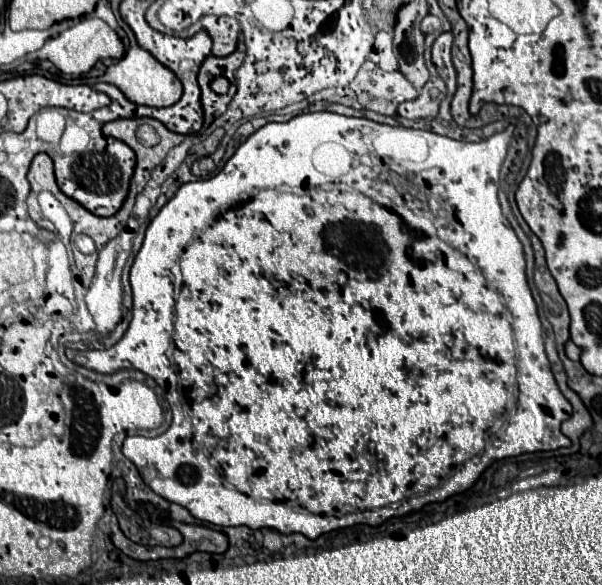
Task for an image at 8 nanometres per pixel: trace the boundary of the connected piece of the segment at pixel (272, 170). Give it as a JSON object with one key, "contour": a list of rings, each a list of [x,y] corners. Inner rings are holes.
{"contour":[[[321,111],[321,113],[301,113],[301,115],[297,115],[297,117],[293,117],[293,119],[291,119],[291,121],[287,121],[287,123],[267,123],[267,125],[265,125],[265,127],[261,127],[261,129],[259,129],[259,131],[255,131],[255,133],[253,133],[253,135],[251,135],[251,137],[249,137],[249,139],[247,139],[247,141],[245,141],[245,143],[241,143],[241,145],[239,145],[239,149],[237,149],[237,151],[235,151],[235,155],[233,155],[233,157],[231,157],[231,159],[229,159],[229,161],[227,161],[227,163],[225,163],[225,167],[223,167],[223,169],[221,169],[221,171],[219,171],[219,173],[217,173],[217,175],[215,175],[215,177],[211,177],[211,179],[199,179],[199,181],[193,181],[193,183],[185,183],[185,185],[181,185],[181,187],[179,187],[179,191],[177,191],[177,193],[175,193],[175,197],[173,197],[173,199],[171,199],[171,201],[169,201],[169,203],[167,203],[167,205],[165,205],[165,207],[163,207],[163,209],[161,209],[161,211],[159,211],[159,213],[157,213],[157,217],[153,217],[153,221],[151,221],[151,223],[149,223],[149,227],[147,227],[147,233],[145,233],[145,241],[143,241],[143,245],[141,245],[141,249],[139,249],[139,253],[137,253],[137,255],[135,255],[135,259],[134,259],[134,261],[133,261],[133,265],[131,265],[131,289],[132,289],[132,296],[133,296],[133,306],[132,306],[132,319],[131,319],[131,323],[129,323],[129,329],[127,329],[127,333],[125,333],[125,335],[123,335],[123,339],[121,339],[121,341],[119,341],[119,343],[115,343],[115,345],[113,345],[113,347],[111,347],[111,349],[103,349],[103,351],[95,351],[95,349],[91,349],[91,351],[83,351],[83,353],[81,353],[81,351],[73,351],[73,349],[67,349],[67,359],[69,359],[69,361],[73,361],[73,363],[77,363],[77,365],[83,365],[83,367],[87,367],[87,369],[91,369],[91,371],[97,371],[97,373],[115,373],[115,371],[121,371],[121,369],[137,369],[137,371],[141,371],[141,373],[145,373],[145,375],[149,375],[149,377],[153,377],[153,379],[155,379],[155,381],[157,381],[157,385],[161,385],[161,387],[163,387],[163,389],[165,389],[165,391],[167,391],[167,401],[169,401],[169,403],[171,403],[171,411],[173,411],[173,423],[171,423],[171,427],[169,427],[169,431],[167,431],[167,433],[163,433],[163,435],[161,435],[161,437],[154,437],[154,438],[146,438],[146,437],[141,437],[141,435],[137,435],[137,437],[127,437],[127,439],[125,439],[125,441],[123,441],[123,455],[125,455],[125,457],[127,457],[127,459],[129,459],[129,461],[133,461],[133,463],[135,463],[135,465],[137,465],[137,469],[139,469],[139,473],[141,473],[141,477],[143,477],[143,481],[145,481],[145,483],[147,483],[147,485],[149,485],[149,487],[151,487],[151,489],[153,489],[153,491],[155,491],[155,493],[157,493],[157,495],[161,495],[161,497],[165,497],[165,499],[167,499],[167,501],[173,501],[173,503],[179,503],[179,505],[183,505],[183,507],[187,507],[187,509],[189,509],[189,511],[191,511],[191,513],[193,513],[193,517],[197,517],[197,519],[201,519],[201,521],[207,521],[207,523],[213,523],[213,525],[247,525],[247,527],[251,527],[251,529],[263,529],[263,527],[269,527],[269,529],[277,529],[277,531],[279,531],[279,533],[303,533],[303,535],[305,535],[305,537],[309,537],[309,539],[317,539],[317,537],[319,537],[319,535],[321,535],[321,533],[327,533],[327,531],[333,531],[333,529],[343,529],[343,527],[351,527],[351,525],[359,525],[359,523],[367,523],[367,525],[381,525],[381,523],[383,523],[383,521],[387,521],[387,519],[391,519],[391,517],[401,517],[401,515],[407,515],[407,513],[413,513],[413,511],[419,511],[419,509],[421,509],[421,507],[423,507],[423,505],[427,505],[427,503],[435,503],[435,501],[443,501],[443,499],[447,499],[447,497],[449,497],[449,495],[453,495],[453,493],[459,493],[459,492],[461,492],[461,491],[462,491],[462,492],[463,492],[463,491],[466,491],[466,490],[467,490],[467,489],[469,489],[469,488],[471,488],[471,487],[472,487],[472,486],[473,486],[473,485],[474,485],[474,484],[475,484],[475,481],[477,481],[477,479],[478,479],[478,478],[479,478],[479,477],[480,477],[480,476],[481,476],[481,473],[483,473],[483,471],[485,471],[485,469],[487,469],[487,467],[489,467],[489,466],[490,466],[490,465],[491,465],[491,462],[495,462],[495,461],[498,461],[498,460],[502,460],[502,459],[507,459],[507,457],[515,457],[515,455],[523,455],[523,453],[535,453],[535,451],[551,451],[551,449],[559,449],[559,447],[569,447],[569,445],[571,445],[571,439],[569,439],[569,437],[565,437],[565,435],[563,435],[563,433],[561,433],[561,423],[563,423],[563,421],[565,421],[565,419],[569,419],[569,417],[571,417],[571,413],[573,413],[573,407],[571,407],[571,403],[569,403],[569,401],[567,401],[567,399],[565,399],[565,397],[563,397],[563,395],[561,395],[561,391],[559,391],[559,387],[557,387],[557,383],[555,383],[555,379],[553,379],[553,373],[551,373],[551,365],[549,365],[549,359],[547,359],[547,355],[545,355],[545,343],[543,343],[543,327],[541,327],[541,321],[539,321],[539,315],[537,315],[537,305],[535,305],[535,301],[533,301],[533,295],[531,295],[531,289],[529,289],[529,285],[527,285],[527,279],[525,279],[525,257],[523,257],[523,245],[521,245],[521,241],[519,241],[519,239],[517,239],[517,235],[515,235],[515,231],[513,231],[513,227],[511,227],[511,225],[509,225],[509,221],[507,221],[507,219],[505,219],[505,217],[503,217],[503,213],[501,213],[501,205],[499,205],[499,199],[497,199],[497,191],[499,191],[499,171],[501,171],[501,165],[503,165],[503,161],[505,161],[505,155],[507,155],[507,149],[509,149],[509,145],[510,145],[510,143],[511,143],[511,137],[513,137],[513,131],[514,131],[514,129],[515,129],[515,126],[514,126],[514,125],[512,125],[512,124],[510,124],[510,125],[509,125],[509,126],[508,126],[508,127],[507,127],[507,128],[506,128],[506,129],[505,129],[505,131],[503,131],[503,133],[495,133],[495,135],[493,135],[493,137],[489,137],[489,139],[485,139],[485,141],[479,141],[479,143],[465,143],[465,141],[455,141],[455,139],[449,139],[449,137],[443,137],[443,135],[437,135],[437,133],[431,133],[431,131],[419,131],[419,129],[407,129],[407,127],[389,127],[389,125],[379,125],[379,123],[375,123],[375,121],[369,121],[369,119],[365,119],[365,117],[359,117],[359,119],[357,119],[357,117],[345,117],[345,115],[337,115],[337,113],[329,113],[329,111]],[[381,141],[389,141],[389,153],[381,153],[381,149],[377,149],[377,157],[379,157],[379,159],[381,159],[381,163],[383,163],[383,165],[389,165],[389,161],[413,161],[413,169],[441,169],[441,195],[429,195],[429,193],[425,193],[425,185],[423,185],[423,191],[421,191],[421,187],[419,187],[419,186],[418,186],[418,185],[415,185],[415,183],[414,183],[414,184],[413,184],[413,183],[410,183],[410,181],[408,181],[408,192],[407,192],[407,194],[400,194],[400,195],[399,195],[399,193],[398,193],[398,191],[395,191],[395,190],[394,190],[394,188],[393,188],[393,186],[390,186],[390,185],[385,185],[385,189],[383,189],[383,191],[369,191],[369,189],[367,189],[367,193],[357,193],[357,189],[365,189],[365,185],[369,185],[369,181],[373,181],[373,175],[371,175],[371,173],[369,173],[369,175],[365,175],[365,171],[363,171],[363,173],[361,173],[361,171],[359,171],[359,175],[355,175],[355,169],[357,169],[357,167],[361,167],[361,165],[355,165],[355,161],[357,161],[357,159],[359,159],[359,161],[361,161],[361,159],[369,159],[369,149],[373,149],[373,145],[381,145]],[[171,261],[179,261],[179,265],[181,265],[181,271],[183,271],[183,289],[181,289],[181,293],[179,293],[179,297],[177,297],[177,305],[175,305],[175,317],[177,317],[177,323],[175,323],[175,327],[177,327],[177,329],[175,329],[175,335],[173,335],[173,301],[175,301],[175,287],[173,287],[173,277],[171,277]],[[497,269],[505,269],[505,271],[509,271],[509,275],[513,275],[513,277],[499,277],[499,275],[495,275],[495,271],[497,271]],[[169,337],[173,337],[173,339],[175,339],[175,347],[177,347],[177,351],[175,351],[175,361],[177,361],[177,367],[179,367],[179,377],[181,377],[181,385],[183,385],[183,393],[185,393],[185,397],[187,397],[187,403],[189,403],[189,409],[187,409],[187,415],[189,415],[189,417],[191,417],[191,423],[193,423],[193,425],[195,425],[195,427],[197,427],[197,429],[195,429],[195,431],[193,431],[193,425],[189,425],[189,417],[185,417],[185,409],[183,409],[183,401],[182,401],[182,400],[183,400],[183,393],[182,393],[182,392],[181,392],[181,389],[180,389],[180,386],[179,386],[179,377],[178,377],[178,375],[177,375],[177,373],[175,373],[175,369],[173,369],[173,365],[171,365],[171,361],[169,361],[169,357],[167,357],[167,355],[165,355],[165,349],[169,349]]]}

